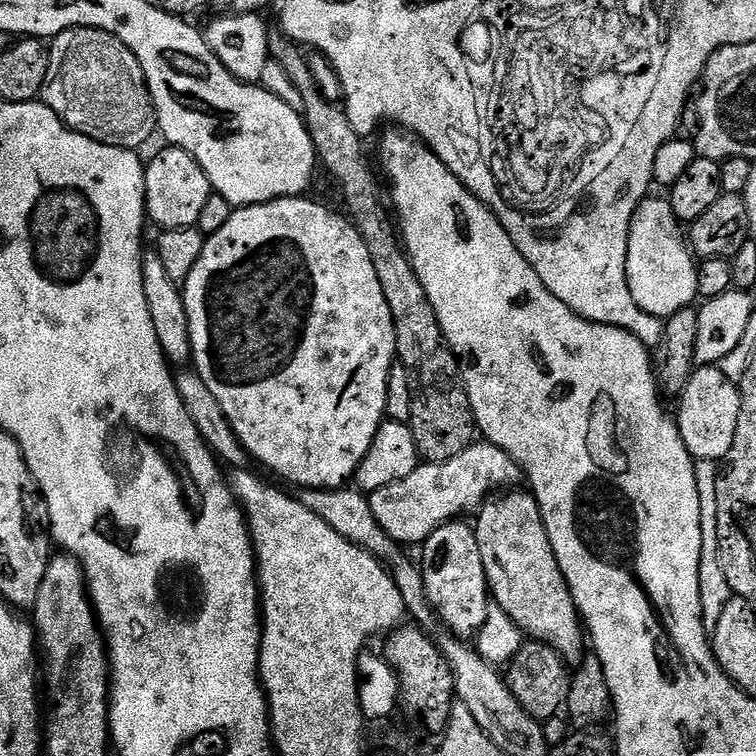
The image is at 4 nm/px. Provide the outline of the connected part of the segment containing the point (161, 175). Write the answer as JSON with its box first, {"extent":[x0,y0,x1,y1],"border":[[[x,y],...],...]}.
{"extent":[144,146,214,229],"border":[[[164,146],[164,149],[144,169],[146,178],[147,219],[157,224],[157,229],[194,228],[202,209],[206,207],[206,198],[214,193],[212,183],[206,178],[202,166],[186,150]]]}

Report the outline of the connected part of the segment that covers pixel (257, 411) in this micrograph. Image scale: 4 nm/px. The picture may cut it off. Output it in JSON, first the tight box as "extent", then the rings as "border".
{"extent":[182,196,397,490],"border":[[[284,196],[281,200],[271,200],[265,204],[237,207],[230,222],[205,239],[202,258],[198,258],[194,270],[190,270],[190,278],[186,278],[182,285],[186,318],[190,318],[191,363],[195,372],[200,375],[202,382],[206,382],[210,394],[218,398],[218,406],[222,406],[222,414],[226,414],[245,453],[276,472],[277,481],[285,480],[280,481],[285,485],[297,484],[300,490],[342,488],[355,477],[362,458],[366,458],[380,425],[386,419],[388,375],[397,359],[394,318],[390,314],[390,306],[386,306],[386,294],[382,294],[378,274],[374,274],[374,262],[370,262],[370,250],[366,250],[366,242],[362,242],[351,220],[339,211],[331,212],[308,199]]]}

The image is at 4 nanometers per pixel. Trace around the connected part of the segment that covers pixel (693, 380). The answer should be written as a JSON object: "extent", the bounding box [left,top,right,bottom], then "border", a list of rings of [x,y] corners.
{"extent":[674,367,740,461],"border":[[[697,367],[680,393],[678,403],[680,413],[675,413],[674,419],[693,460],[723,461],[730,446],[734,446],[734,430],[738,430],[740,389],[737,381],[731,380],[723,367]]]}

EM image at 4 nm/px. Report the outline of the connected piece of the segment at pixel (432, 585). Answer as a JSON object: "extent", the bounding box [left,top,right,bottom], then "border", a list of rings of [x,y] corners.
{"extent":[422,518,490,638],"border":[[[453,518],[424,541],[422,571],[426,594],[443,620],[444,627],[451,628],[455,636],[472,638],[486,622],[490,611],[490,593],[486,570],[482,566],[482,550],[478,550],[476,529],[471,523],[464,522],[463,519]]]}

